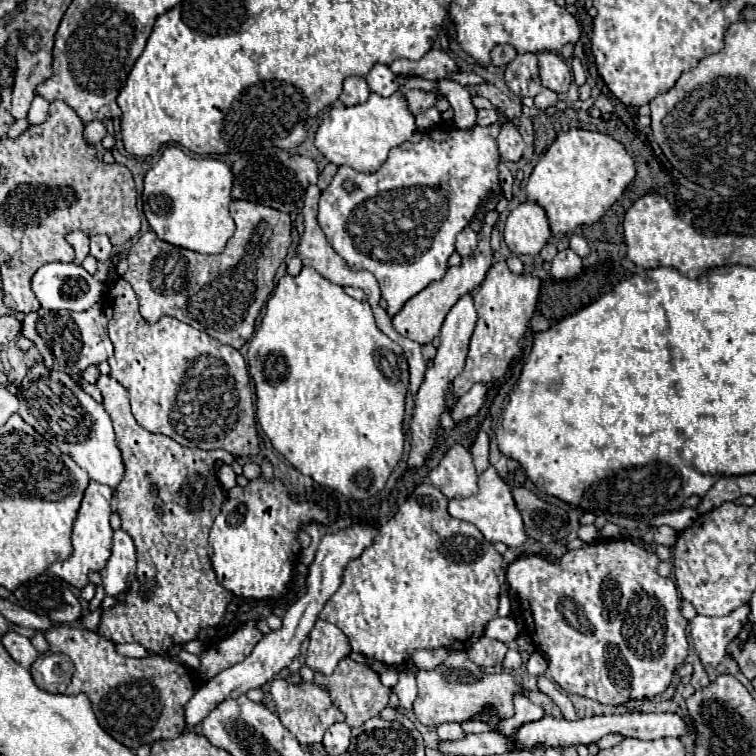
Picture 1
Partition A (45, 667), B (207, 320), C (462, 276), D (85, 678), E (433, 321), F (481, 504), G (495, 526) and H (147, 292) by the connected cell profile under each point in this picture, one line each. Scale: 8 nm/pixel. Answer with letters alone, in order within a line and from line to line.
A
B H
C E
D
F G

